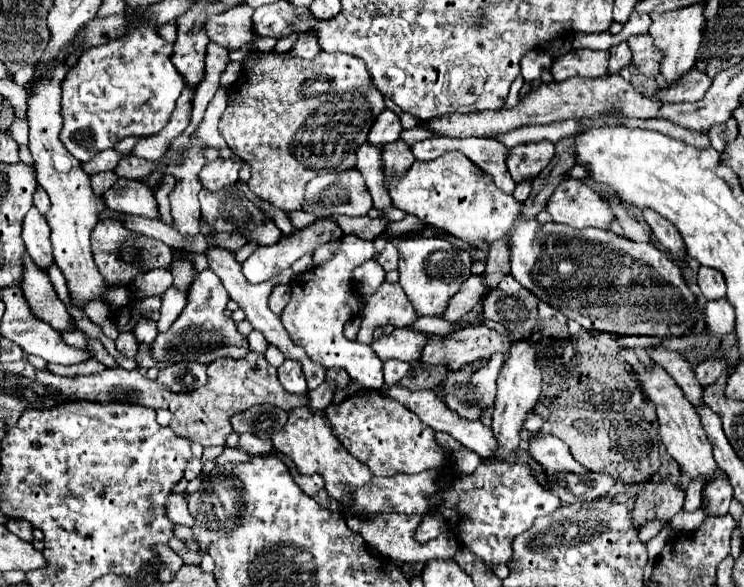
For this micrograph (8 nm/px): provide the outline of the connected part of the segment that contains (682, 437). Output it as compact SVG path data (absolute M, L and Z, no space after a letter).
M647 366L645 370L633 370L633 376L637 378L637 384L643 388L645 396L655 404L657 408L657 420L659 420L659 436L667 448L667 452L679 462L681 470L689 474L691 478L705 478L705 484L709 484L715 478L717 464L713 460L711 442L707 440L707 434L703 430L703 424L699 420L699 414L695 412L693 404L687 402L683 392L679 392L679 386L671 376L659 366Z

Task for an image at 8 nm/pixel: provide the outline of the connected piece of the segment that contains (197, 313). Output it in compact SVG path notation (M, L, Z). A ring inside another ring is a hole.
M211 270L199 272L187 292L187 306L171 324L171 328L163 334L159 332L155 342L151 344L151 358L163 364L175 364L175 362L211 364L217 358L241 360L243 356L247 356L249 354L247 338L239 334L235 322L223 314L227 302L229 302L229 296L219 276L215 276L215 272Z

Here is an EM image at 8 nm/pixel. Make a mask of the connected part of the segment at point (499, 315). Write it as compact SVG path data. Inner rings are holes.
M507 274L497 290L493 290L483 304L483 316L501 322L515 340L531 336L537 326L539 298L523 288L511 274Z

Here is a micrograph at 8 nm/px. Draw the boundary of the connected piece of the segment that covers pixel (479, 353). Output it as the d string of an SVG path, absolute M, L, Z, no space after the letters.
M471 326L453 336L429 336L421 360L429 366L445 364L449 370L459 370L467 362L489 358L495 352L507 352L513 344L509 334L499 334L485 326Z

